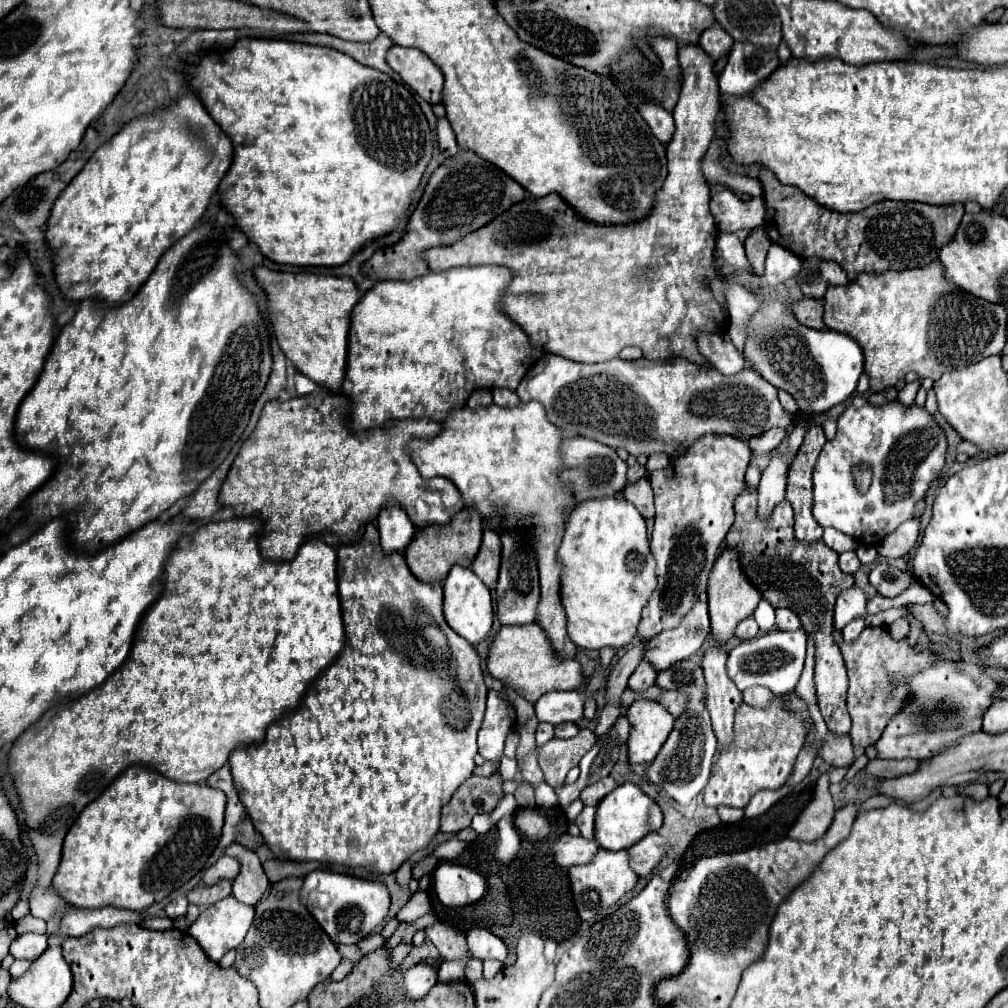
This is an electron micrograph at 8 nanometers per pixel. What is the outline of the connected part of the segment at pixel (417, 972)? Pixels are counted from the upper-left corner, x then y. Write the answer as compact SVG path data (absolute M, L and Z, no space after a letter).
M418 963L410 967L404 973L404 981L402 981L402 989L406 997L410 997L412 1001L424 999L428 991L436 985L436 973L438 973L438 967L432 967L426 963Z

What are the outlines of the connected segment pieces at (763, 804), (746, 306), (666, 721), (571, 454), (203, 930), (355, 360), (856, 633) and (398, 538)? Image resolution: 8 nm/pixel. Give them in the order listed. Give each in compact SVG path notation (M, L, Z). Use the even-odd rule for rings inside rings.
M778 789L778 791L758 791L758 793L750 799L750 803L746 805L744 815L746 815L748 819L760 817L760 815L764 815L780 797L784 797L782 789Z
M730 285L726 289L726 299L728 299L728 313L730 313L730 323L732 323L728 335L734 347L742 353L744 343L746 343L746 325L752 319L752 315L758 309L762 309L764 301L738 285Z
M636 699L628 709L630 737L628 761L632 765L650 765L674 729L676 717L658 701Z
M574 437L574 439L564 439L562 451L564 451L564 461L566 461L566 473L562 473L562 479L570 481L574 485L576 503L594 499L594 497L616 495L626 487L628 465L616 455L616 451L612 447L602 445L594 439Z
M230 895L202 911L188 927L188 933L196 939L208 959L220 961L226 951L236 949L244 941L252 919L254 907L248 907Z
M480 265L480 267L454 267L450 271L440 271L440 273L430 273L426 277L416 277L412 281L382 281L376 283L364 297L358 301L358 305L352 311L352 327L350 327L350 339L348 339L348 369L346 369L346 379L342 385L344 395L352 395L352 429L370 429L378 427L384 421L392 419L420 419L428 417L432 421L442 423L446 415L452 409L460 409L466 405L466 399L470 393L476 389L496 389L496 387L506 387L506 389L516 389L522 377L534 367L534 363L544 355L538 347L530 343L530 337L526 331L514 323L504 311L502 311L502 299L506 295L506 289L512 281L512 273L506 267L500 265Z
M854 619L854 621L850 621L844 629L842 629L842 637L844 637L844 641L846 643L854 643L858 637L860 637L860 633L864 631L864 619Z
M398 505L384 507L382 513L378 515L378 531L380 531L380 541L382 541L382 551L384 553L402 553L410 541L414 539L414 525L406 517Z

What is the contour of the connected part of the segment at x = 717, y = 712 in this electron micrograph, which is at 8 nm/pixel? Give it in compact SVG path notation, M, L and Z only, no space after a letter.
M718 645L710 647L702 657L702 669L706 677L706 709L712 717L712 727L720 749L732 741L734 709L742 703L742 693L728 677L726 659L726 651Z

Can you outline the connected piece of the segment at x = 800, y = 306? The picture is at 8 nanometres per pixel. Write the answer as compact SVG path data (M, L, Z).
M804 297L800 303L794 303L794 313L798 323L810 327L810 329L826 329L824 325L824 303L822 301L814 301Z

